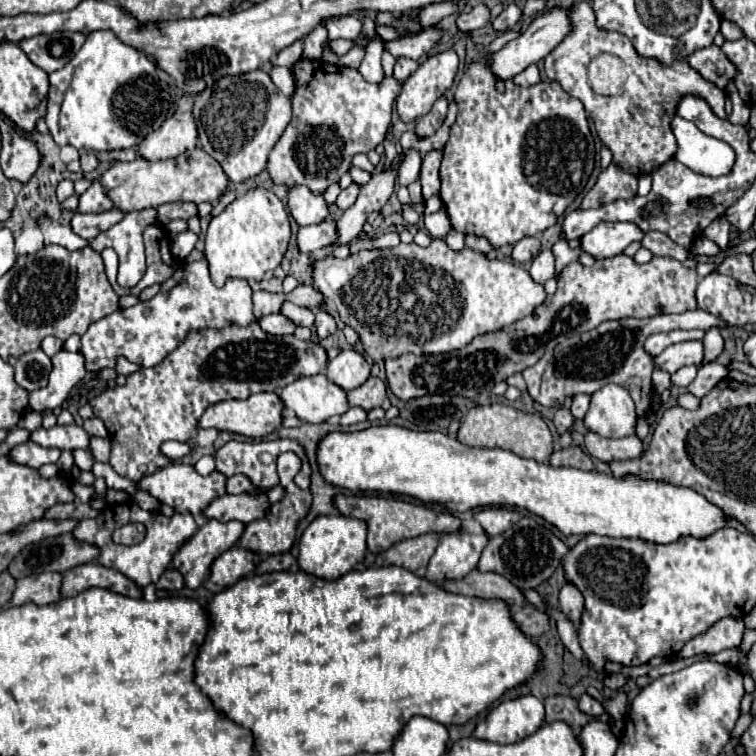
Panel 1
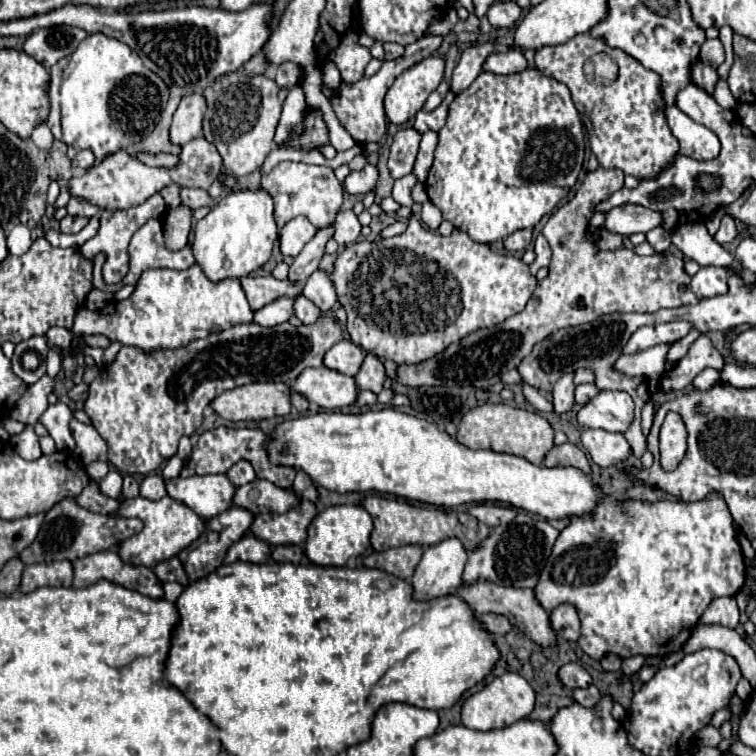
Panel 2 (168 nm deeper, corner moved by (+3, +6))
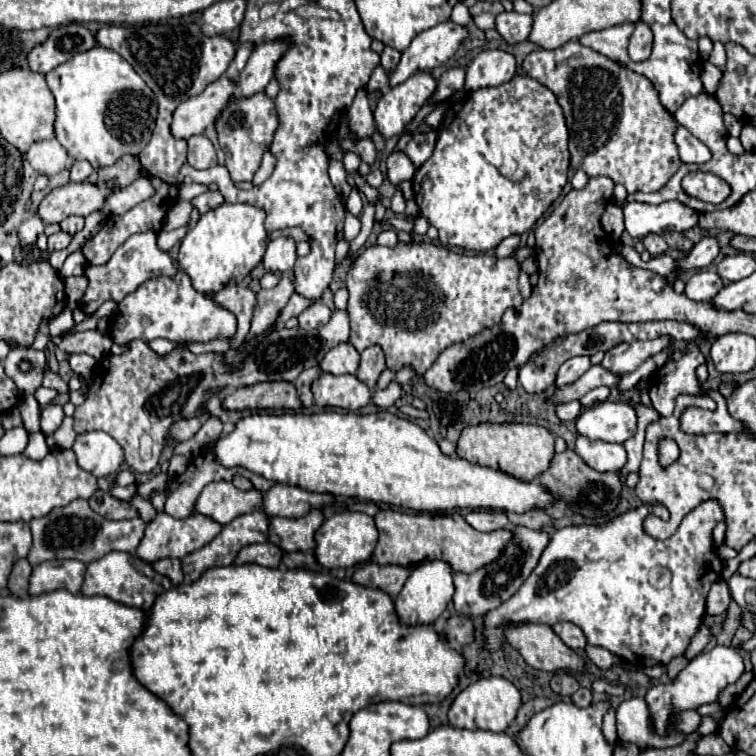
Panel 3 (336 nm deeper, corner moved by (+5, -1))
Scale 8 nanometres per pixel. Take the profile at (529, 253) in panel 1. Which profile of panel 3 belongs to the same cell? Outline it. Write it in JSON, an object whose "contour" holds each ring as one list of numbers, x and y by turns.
{"contour":[[508,236,496,246,496,256,498,258,508,258,518,250,518,246,520,246,520,236]]}

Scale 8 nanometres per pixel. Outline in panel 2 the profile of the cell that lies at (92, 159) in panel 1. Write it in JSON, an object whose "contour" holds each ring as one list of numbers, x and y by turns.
{"contour":[[88,149,78,151,78,155,74,157,72,165,74,165,74,167,82,167,82,169,92,167,92,165,94,165,94,153,92,153,92,151,88,151]]}

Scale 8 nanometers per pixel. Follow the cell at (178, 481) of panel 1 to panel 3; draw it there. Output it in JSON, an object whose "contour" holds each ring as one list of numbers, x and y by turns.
{"contour":[[210,482,196,502,196,512,210,516,220,524,228,524,236,516,262,508,262,496,264,494,256,488,242,492,232,482]]}

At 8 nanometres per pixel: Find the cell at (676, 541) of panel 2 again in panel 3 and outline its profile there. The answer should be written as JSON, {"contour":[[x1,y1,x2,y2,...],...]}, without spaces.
{"contour":[[708,500,694,508,668,540,654,540,642,530,642,522,650,514,668,520,668,510,662,504,644,504,616,516,604,526,568,526,556,530,536,568,524,580,520,590,496,610,484,614,484,650,496,652,502,648,506,642,506,626,526,622,554,626,556,622,566,620,582,628,590,646,602,646,632,666,646,668,668,664,672,658,682,656,702,624,706,594,712,582,722,574,722,560,712,544,712,528,724,518,724,514,716,500]]}

